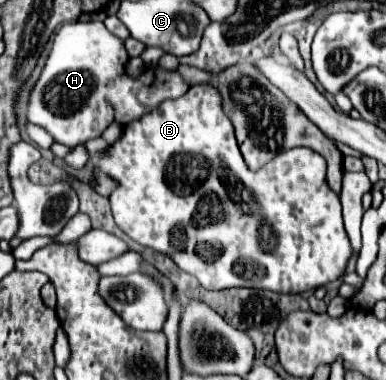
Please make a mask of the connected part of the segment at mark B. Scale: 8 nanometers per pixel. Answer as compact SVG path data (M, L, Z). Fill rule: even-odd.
M207 83L193 85L185 95L181 95L177 99L167 99L165 103L161 103L159 107L149 111L141 119L135 119L133 123L123 125L121 137L113 145L109 145L109 149L95 163L95 167L103 175L107 175L109 179L113 179L117 183L117 187L109 195L109 201L111 201L111 211L113 211L113 217L115 217L115 223L119 225L119 229L125 231L133 241L137 241L145 247L151 247L157 253L163 253L169 259L173 259L173 263L181 271L197 277L201 287L205 287L205 289L251 287L251 289L269 289L269 291L277 291L277 293L303 293L303 291L327 285L345 273L347 261L351 257L351 245L349 245L349 239L347 239L347 233L343 227L339 197L329 189L327 179L325 179L325 159L311 149L299 147L299 149L289 149L289 151L283 151L281 155L275 155L259 171L249 171L241 157L241 151L237 147L233 123L229 123L229 117L225 115L223 107L221 107L221 93L215 91ZM199 173L205 173L203 181L201 181Z

